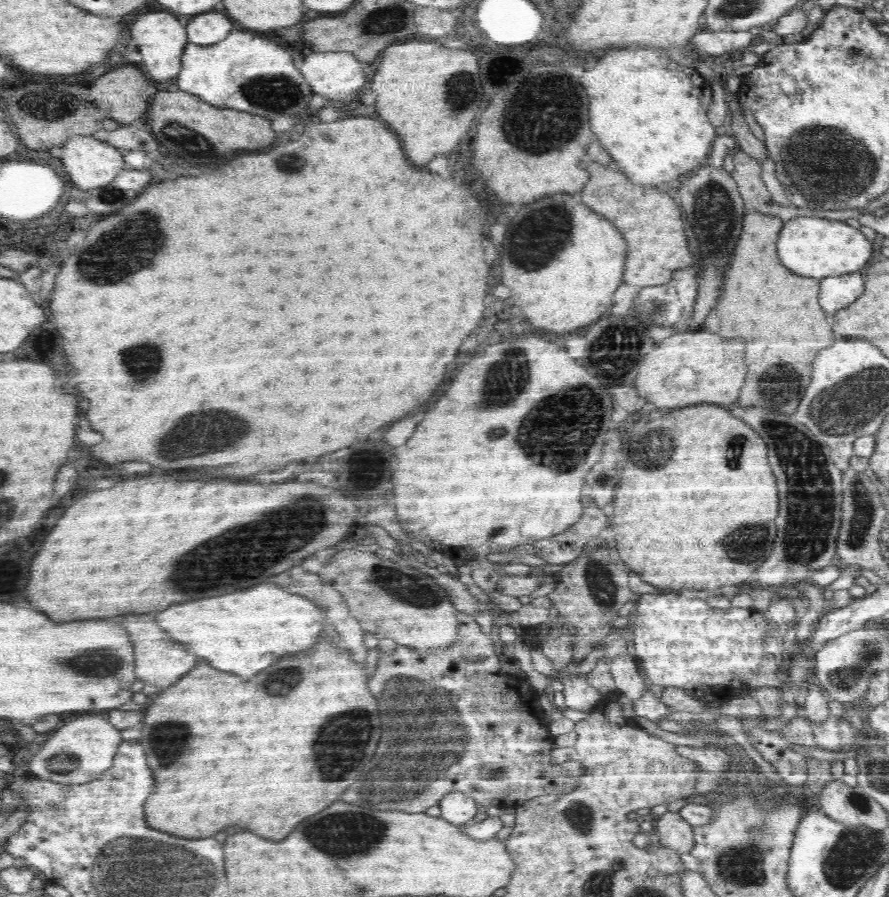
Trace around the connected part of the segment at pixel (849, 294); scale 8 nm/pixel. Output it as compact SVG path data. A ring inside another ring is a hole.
M856 272L820 279L822 288L818 293L818 302L822 310L831 318L838 310L856 302L864 292L864 278L864 272Z

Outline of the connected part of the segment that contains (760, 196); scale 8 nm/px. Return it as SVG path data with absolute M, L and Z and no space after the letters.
M737 149L733 156L733 164L735 167L731 176L738 184L738 191L747 209L764 212L784 222L800 216L796 205L784 207L772 200L770 191L760 176L761 164L754 157L748 155L746 151Z

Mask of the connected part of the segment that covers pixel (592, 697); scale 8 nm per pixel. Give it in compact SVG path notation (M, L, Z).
M570 674L561 682L564 682L561 694L568 708L590 713L604 698L594 686L590 685L586 675Z

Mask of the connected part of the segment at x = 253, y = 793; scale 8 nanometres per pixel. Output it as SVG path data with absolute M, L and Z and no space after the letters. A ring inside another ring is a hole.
M320 640L312 648L314 650L302 650L298 654L284 656L282 660L278 660L278 664L272 664L270 668L262 670L250 682L244 682L240 676L234 676L230 672L220 672L208 664L200 664L199 662L198 666L194 666L192 670L182 675L178 682L171 684L150 698L149 702L152 704L146 706L148 710L144 716L144 726L142 726L142 736L140 736L140 743L146 752L146 759L148 759L148 764L154 772L154 778L158 784L156 792L152 796L148 796L148 800L144 804L148 826L162 830L162 832L168 832L168 834L182 836L182 838L208 838L208 836L216 834L218 830L222 830L224 826L238 826L238 828L250 830L258 836L266 836L268 840L282 840L304 818L314 816L322 808L328 808L332 802L340 800L342 792L358 780L358 774L372 760L372 756L376 752L376 746L378 746L378 740L382 734L380 716L378 716L380 712L378 712L374 696L370 694L370 690L366 686L369 679L366 675L366 668L360 662L354 662L348 650L342 650L342 648L338 648L330 642L324 642L324 640ZM170 752L192 752L192 754L170 766Z

